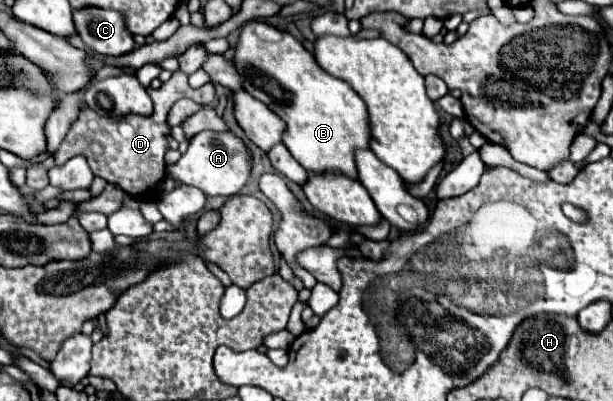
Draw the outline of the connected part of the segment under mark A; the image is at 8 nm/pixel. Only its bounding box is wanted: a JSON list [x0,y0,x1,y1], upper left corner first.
[166,130,252,196]

